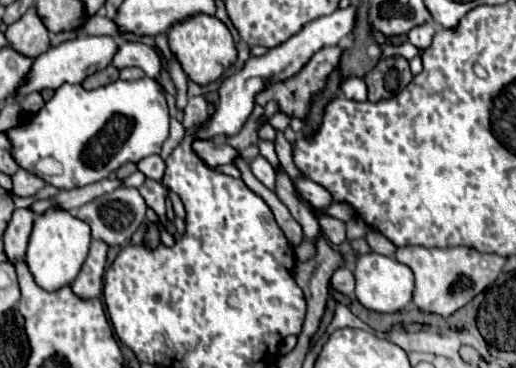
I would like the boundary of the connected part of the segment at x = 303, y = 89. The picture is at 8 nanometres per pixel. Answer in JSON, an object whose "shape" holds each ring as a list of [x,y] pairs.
{"shape":[[[339,46],[321,48],[311,56],[311,60],[305,64],[305,68],[299,74],[295,74],[289,80],[271,84],[267,90],[263,90],[257,96],[255,102],[259,106],[265,106],[269,100],[275,100],[283,114],[305,120],[311,98],[325,88],[327,76],[335,68],[339,68],[339,60],[341,60]]]}

